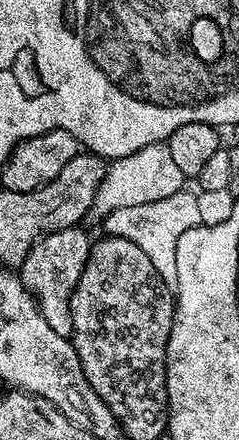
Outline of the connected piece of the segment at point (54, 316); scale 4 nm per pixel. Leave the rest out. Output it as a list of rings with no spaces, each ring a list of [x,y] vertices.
[[[75,225],[54,234],[46,234],[34,244],[25,263],[19,268],[21,283],[33,293],[33,299],[43,312],[43,318],[64,338],[69,338],[73,332],[71,296],[75,292],[75,284],[79,284],[79,276],[83,276],[91,245],[91,238],[81,229],[80,225]]]

